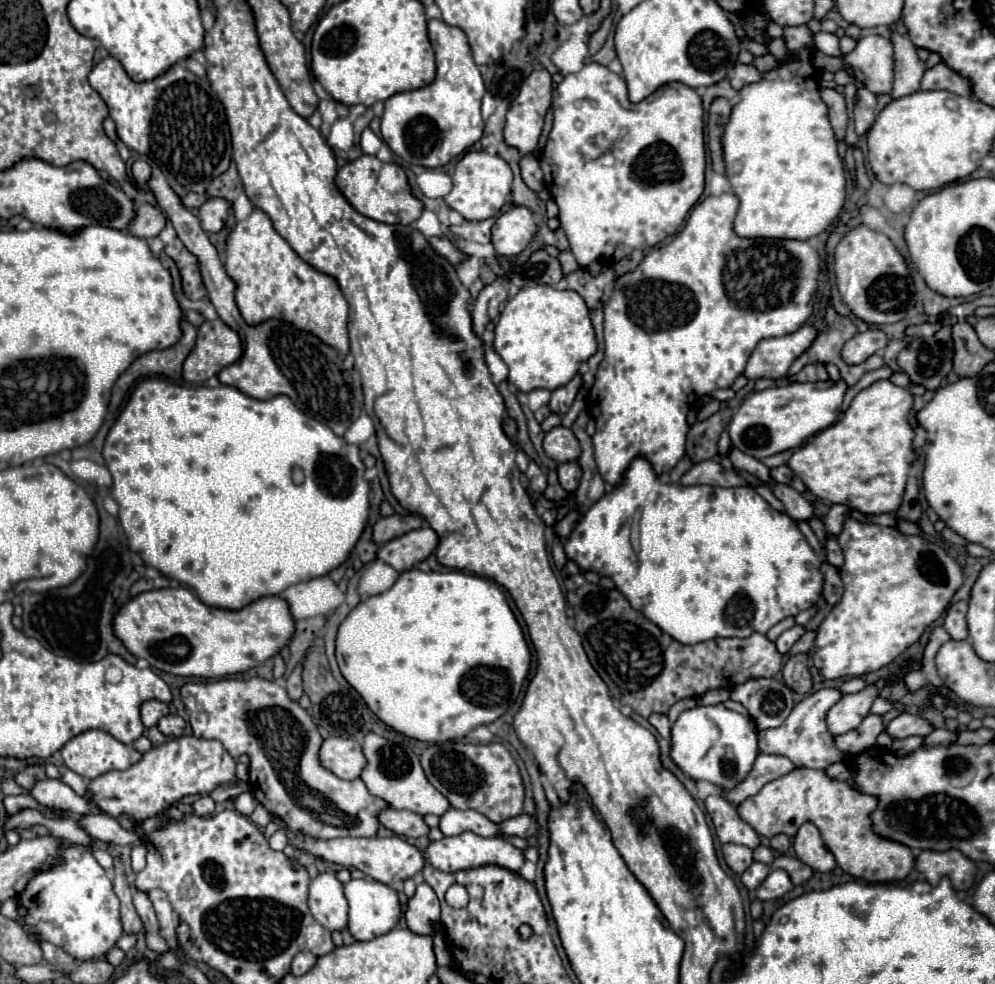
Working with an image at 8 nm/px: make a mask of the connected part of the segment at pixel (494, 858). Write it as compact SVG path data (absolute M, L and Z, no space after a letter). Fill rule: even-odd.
M463 832L459 836L451 836L451 838L443 838L437 842L431 842L427 848L427 862L443 872L457 872L457 870L469 870L469 868L479 868L479 866L501 866L507 868L509 872L519 874L525 856L523 850L515 848L509 840L505 838L481 838L473 832Z

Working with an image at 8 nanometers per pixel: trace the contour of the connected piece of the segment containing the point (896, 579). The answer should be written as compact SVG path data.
M847 518L837 538L845 556L841 566L845 592L821 622L813 644L813 664L825 678L863 676L893 662L903 650L919 640L929 624L933 624L943 614L957 588L963 584L961 566L951 556L947 556L943 548L921 536L905 536L891 526L861 524L853 518Z

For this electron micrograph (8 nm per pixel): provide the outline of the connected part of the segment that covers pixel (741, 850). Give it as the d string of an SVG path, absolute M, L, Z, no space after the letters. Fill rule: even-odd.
M723 844L721 852L723 852L727 866L737 874L747 870L753 862L753 850L747 846L741 846L741 844Z

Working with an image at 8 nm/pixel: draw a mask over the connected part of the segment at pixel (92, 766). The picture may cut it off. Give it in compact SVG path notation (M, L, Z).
M87 730L71 738L61 748L61 756L65 766L85 780L109 770L127 770L141 760L141 754L131 744L119 742L103 730Z

